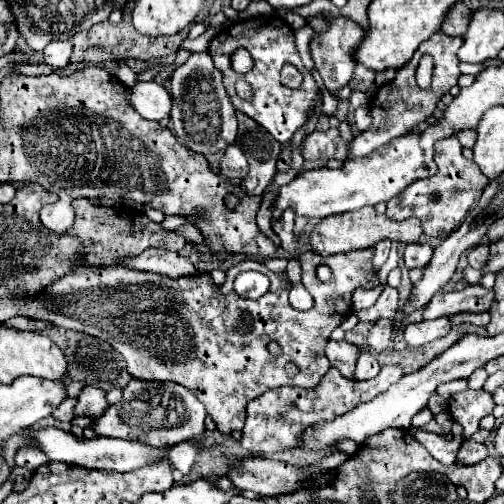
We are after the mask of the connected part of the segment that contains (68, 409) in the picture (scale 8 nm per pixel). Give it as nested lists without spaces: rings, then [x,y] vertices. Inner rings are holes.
[[[67,398],[67,400],[61,402],[61,406],[53,412],[53,418],[59,420],[59,422],[71,422],[71,420],[75,418],[75,412],[73,412],[75,404],[77,404],[77,398]]]

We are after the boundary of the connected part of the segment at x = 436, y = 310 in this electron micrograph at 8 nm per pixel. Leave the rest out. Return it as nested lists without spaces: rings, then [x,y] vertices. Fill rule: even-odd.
[[[473,284],[459,292],[435,294],[433,300],[423,308],[423,320],[435,320],[439,316],[451,316],[457,312],[487,312],[491,304],[493,290]]]

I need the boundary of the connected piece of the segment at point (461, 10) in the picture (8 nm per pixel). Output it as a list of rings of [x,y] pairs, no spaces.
[[[457,2],[445,14],[445,20],[441,24],[441,32],[445,32],[447,36],[463,36],[467,32],[469,18],[471,18],[471,10],[463,2]]]

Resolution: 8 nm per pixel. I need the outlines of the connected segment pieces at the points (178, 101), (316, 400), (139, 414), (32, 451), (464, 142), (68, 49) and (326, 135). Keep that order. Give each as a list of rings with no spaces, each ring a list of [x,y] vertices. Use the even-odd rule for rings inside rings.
[[[207,52],[191,54],[185,64],[173,70],[169,78],[169,94],[173,96],[171,122],[181,144],[199,154],[223,152],[237,136],[237,116],[235,108],[223,86],[223,76],[213,66]]]
[[[383,366],[379,376],[357,382],[357,380],[345,380],[337,368],[329,368],[329,372],[323,376],[321,384],[317,388],[297,388],[297,386],[283,386],[269,390],[261,394],[257,400],[251,400],[247,404],[247,422],[243,426],[243,440],[245,450],[261,456],[271,458],[273,454],[279,454],[283,450],[297,448],[297,440],[301,440],[301,430],[309,428],[309,424],[321,424],[323,420],[335,420],[335,416],[343,416],[345,412],[351,412],[357,404],[369,402],[381,392],[385,392],[391,384],[395,384],[403,376],[403,370],[399,366]]]
[[[131,380],[123,390],[123,398],[107,408],[105,416],[95,422],[93,430],[99,436],[141,440],[145,444],[153,444],[155,448],[171,448],[179,442],[201,436],[205,432],[203,420],[205,406],[187,388],[173,382]]]
[[[29,446],[19,448],[17,454],[15,454],[15,464],[19,468],[27,468],[29,472],[35,472],[45,462],[47,462],[47,456],[41,450],[37,450],[35,446],[31,446],[31,448]]]
[[[465,129],[455,134],[463,147],[472,149],[476,141],[475,129]]]
[[[55,40],[43,50],[43,62],[53,68],[65,68],[69,64],[71,52],[73,52],[73,46],[69,40]]]
[[[329,128],[327,132],[311,132],[303,140],[303,158],[317,162],[317,160],[345,160],[347,144],[339,138],[337,128]]]

